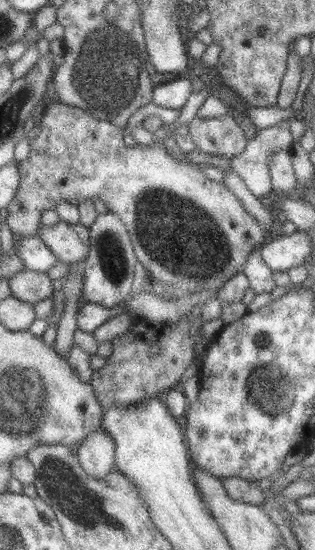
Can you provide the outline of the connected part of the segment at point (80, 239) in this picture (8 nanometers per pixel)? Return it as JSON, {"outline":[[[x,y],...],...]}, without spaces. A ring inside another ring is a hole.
{"outline":[[[62,222],[56,227],[42,226],[40,238],[44,238],[44,242],[62,263],[79,264],[90,259],[92,253],[90,227],[68,222]]]}

